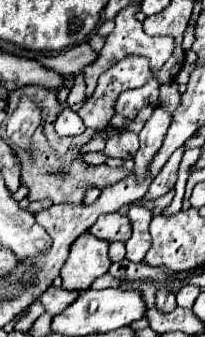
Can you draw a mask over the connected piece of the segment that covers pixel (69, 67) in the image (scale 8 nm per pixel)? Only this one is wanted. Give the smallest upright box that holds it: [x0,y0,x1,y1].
[34,42,96,76]

